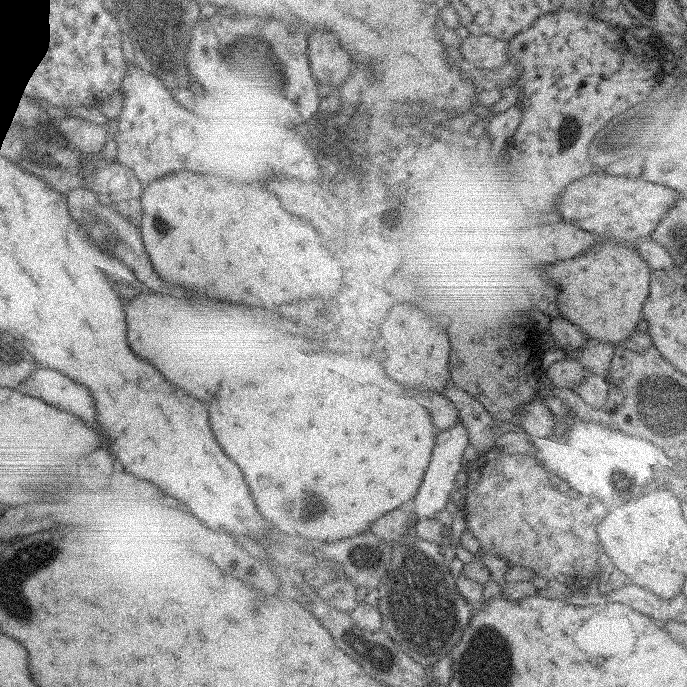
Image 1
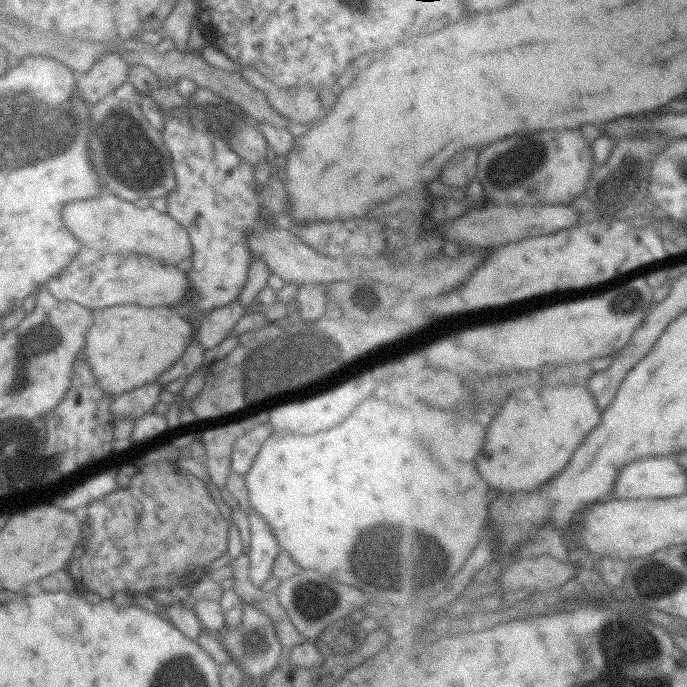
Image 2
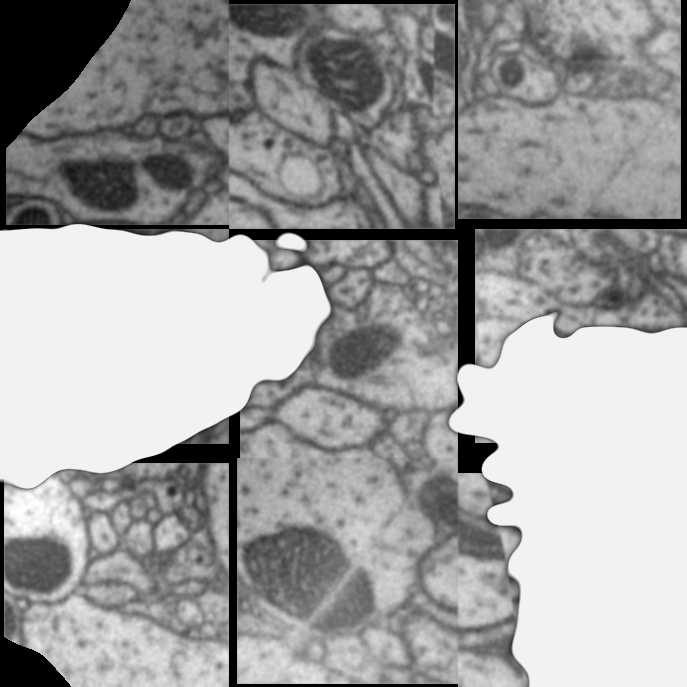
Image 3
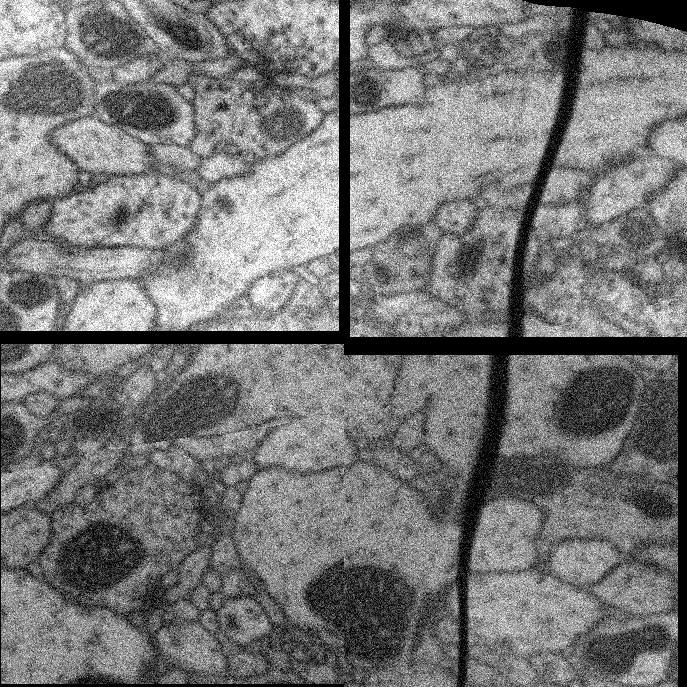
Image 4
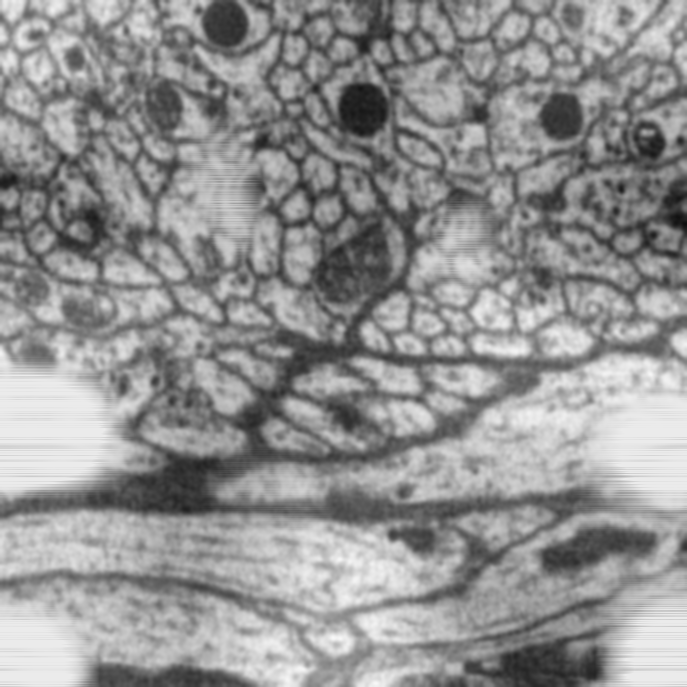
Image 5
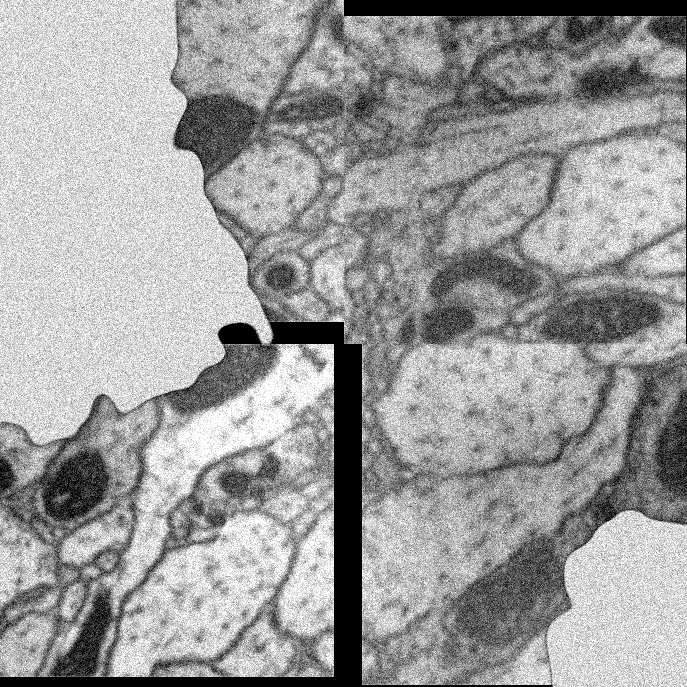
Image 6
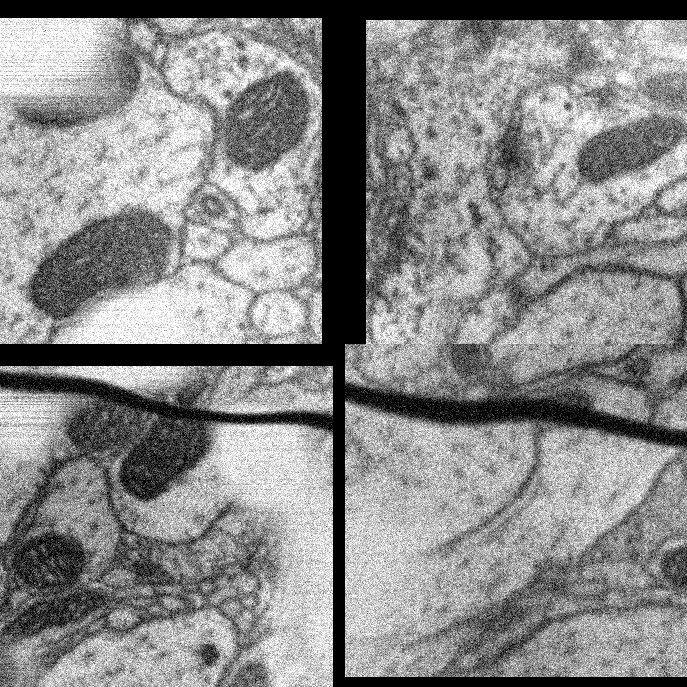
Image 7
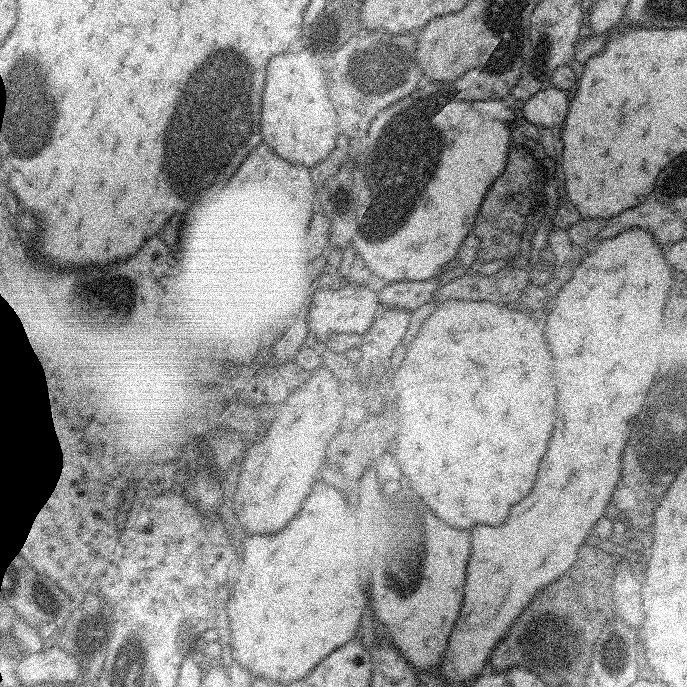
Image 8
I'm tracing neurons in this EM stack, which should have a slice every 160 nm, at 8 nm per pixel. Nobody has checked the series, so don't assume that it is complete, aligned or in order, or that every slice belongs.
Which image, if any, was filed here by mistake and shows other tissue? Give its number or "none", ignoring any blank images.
5

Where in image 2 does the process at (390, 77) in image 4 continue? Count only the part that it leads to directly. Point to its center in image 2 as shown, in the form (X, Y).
(300, 105)

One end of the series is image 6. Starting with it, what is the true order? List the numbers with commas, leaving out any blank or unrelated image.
6, 8, 7, 1, 2, 3, 4

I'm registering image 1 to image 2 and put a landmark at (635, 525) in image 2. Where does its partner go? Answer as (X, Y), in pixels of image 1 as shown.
(80, 436)

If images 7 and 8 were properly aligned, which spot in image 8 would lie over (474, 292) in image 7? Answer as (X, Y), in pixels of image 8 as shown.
(258, 453)

